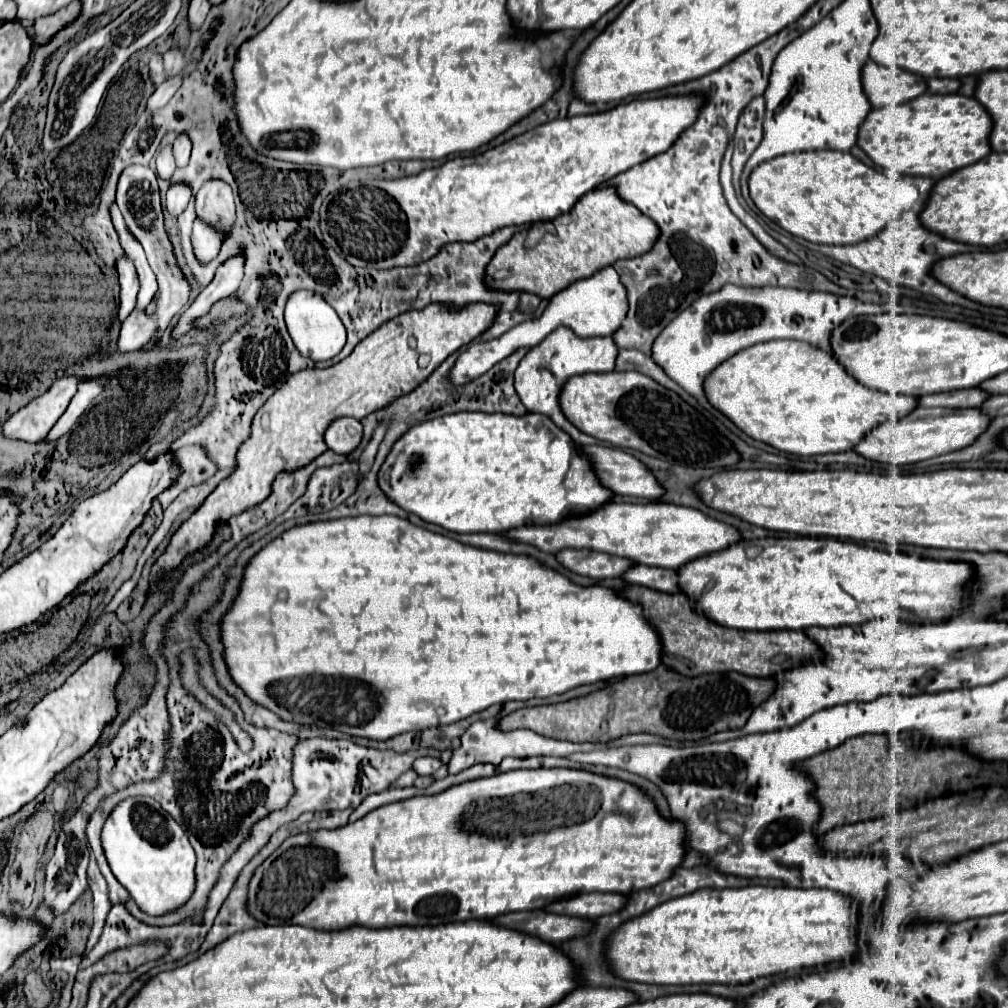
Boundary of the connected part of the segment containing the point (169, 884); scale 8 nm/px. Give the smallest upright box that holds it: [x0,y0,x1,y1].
[101,796,195,916]

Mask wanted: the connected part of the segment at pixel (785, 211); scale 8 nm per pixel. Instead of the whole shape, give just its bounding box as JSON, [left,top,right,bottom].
[749,152,919,244]

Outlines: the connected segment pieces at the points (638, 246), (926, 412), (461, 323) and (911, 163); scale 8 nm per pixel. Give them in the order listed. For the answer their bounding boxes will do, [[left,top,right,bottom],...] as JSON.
[[487,186,659,298],[855,408,991,466],[149,302,499,584],[857,94,991,180]]

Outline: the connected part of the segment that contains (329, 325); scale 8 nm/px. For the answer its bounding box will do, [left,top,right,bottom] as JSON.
[285,290,345,362]

